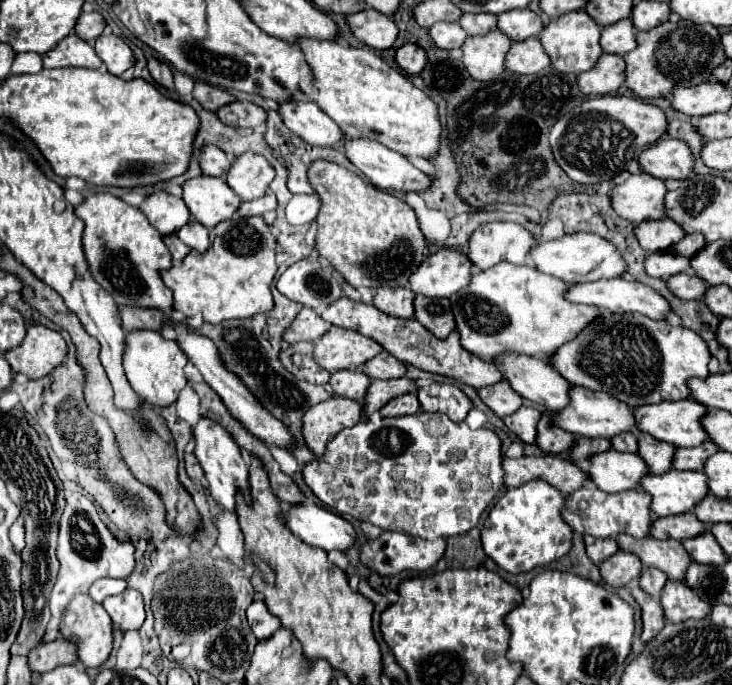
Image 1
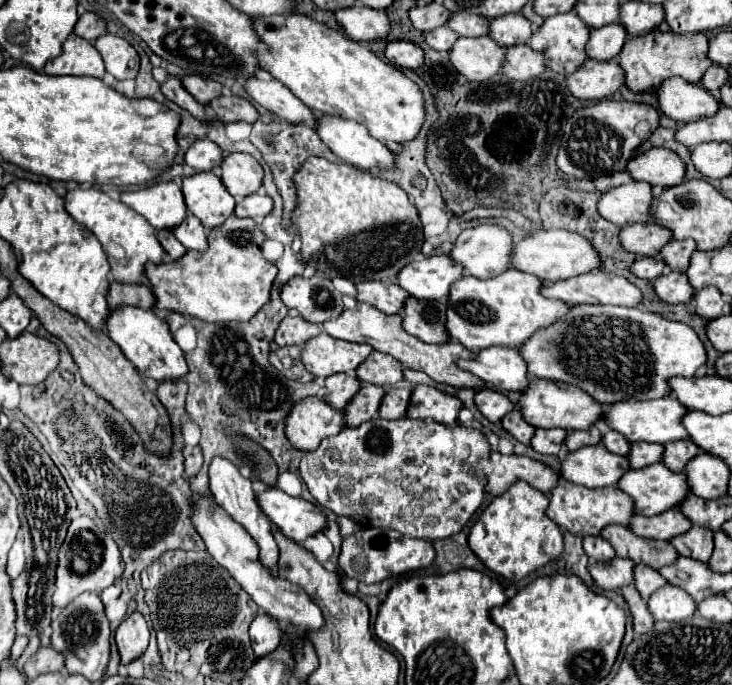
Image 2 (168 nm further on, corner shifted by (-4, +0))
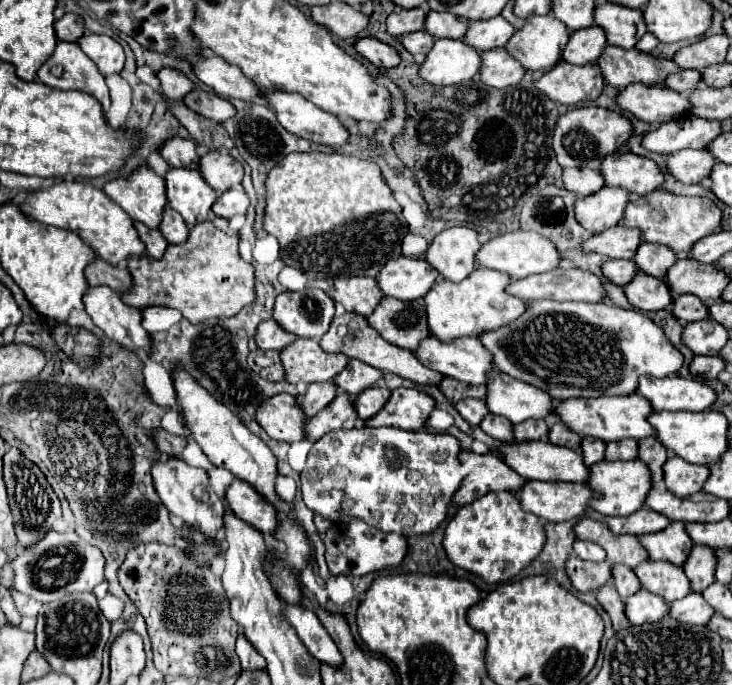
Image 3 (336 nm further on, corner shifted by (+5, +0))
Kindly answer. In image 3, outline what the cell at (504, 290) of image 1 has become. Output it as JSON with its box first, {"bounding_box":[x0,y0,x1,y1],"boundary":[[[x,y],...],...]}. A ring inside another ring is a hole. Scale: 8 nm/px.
{"bounding_box":[424,268,526,342],"boundary":[[[480,268],[472,272],[462,282],[450,282],[446,278],[438,280],[436,286],[424,296],[426,318],[432,334],[442,342],[454,342],[458,338],[480,338],[484,332],[498,330],[518,320],[526,312],[526,302],[508,294],[506,286],[512,282],[512,276]]]}

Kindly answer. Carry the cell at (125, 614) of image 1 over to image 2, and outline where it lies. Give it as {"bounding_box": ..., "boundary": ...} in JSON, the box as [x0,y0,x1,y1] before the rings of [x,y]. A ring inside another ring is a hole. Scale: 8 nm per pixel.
{"bounding_box":[115,612,149,664],"boundary":[[[141,612],[127,616],[115,632],[115,642],[119,646],[121,664],[129,664],[143,656],[149,644],[149,628]]]}

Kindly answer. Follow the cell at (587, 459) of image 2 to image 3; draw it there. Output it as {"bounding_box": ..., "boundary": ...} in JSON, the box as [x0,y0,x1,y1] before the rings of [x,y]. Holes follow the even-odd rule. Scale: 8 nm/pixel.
{"bounding_box":[498,440,590,482],"boundary":[[[536,440],[536,442],[512,442],[512,444],[504,444],[498,452],[504,462],[514,468],[520,476],[524,476],[526,480],[548,480],[548,482],[588,482],[590,478],[590,468],[584,464],[584,456],[580,452],[574,452],[566,446],[554,446],[550,442],[544,440]]]}

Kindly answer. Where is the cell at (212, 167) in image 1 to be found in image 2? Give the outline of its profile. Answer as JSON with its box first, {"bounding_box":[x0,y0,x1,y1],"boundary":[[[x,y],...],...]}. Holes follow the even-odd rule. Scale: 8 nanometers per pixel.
{"bounding_box":[185,140,221,172],"boundary":[[[201,140],[195,142],[193,146],[189,146],[189,150],[185,152],[185,164],[189,164],[191,168],[205,172],[205,170],[219,170],[221,166],[221,148],[209,140]]]}

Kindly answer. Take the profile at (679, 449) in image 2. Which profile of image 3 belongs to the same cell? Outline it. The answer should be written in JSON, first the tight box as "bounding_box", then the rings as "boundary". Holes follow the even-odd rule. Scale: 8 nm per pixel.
{"bounding_box":[638,438,668,488],"boundary":[[[644,438],[638,442],[640,444],[640,450],[638,450],[638,458],[648,464],[648,468],[652,470],[652,482],[654,482],[654,488],[664,488],[664,472],[662,472],[662,466],[664,462],[668,460],[668,452],[666,448],[660,444],[658,438]]]}

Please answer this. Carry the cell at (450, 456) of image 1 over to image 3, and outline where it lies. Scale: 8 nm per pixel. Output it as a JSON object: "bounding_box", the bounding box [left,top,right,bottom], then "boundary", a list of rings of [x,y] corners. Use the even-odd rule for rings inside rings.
{"bounding_box":[300,426,464,536],"boundary":[[[360,426],[350,430],[334,430],[312,444],[306,466],[300,472],[302,498],[312,512],[336,524],[356,518],[384,532],[396,532],[404,536],[432,534],[446,520],[452,496],[464,480],[462,464],[458,460],[460,452],[460,440],[450,434],[434,434],[426,430],[412,432],[394,426]]]}

